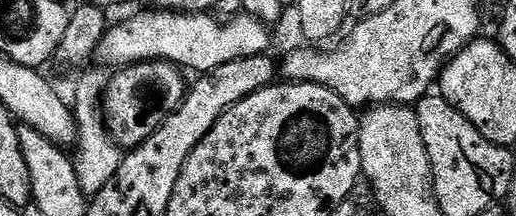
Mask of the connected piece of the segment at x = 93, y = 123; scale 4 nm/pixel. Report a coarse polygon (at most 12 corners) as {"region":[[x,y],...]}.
{"region":[[108,72],[75,87],[77,181],[89,197],[109,185],[124,152],[107,132]]}

